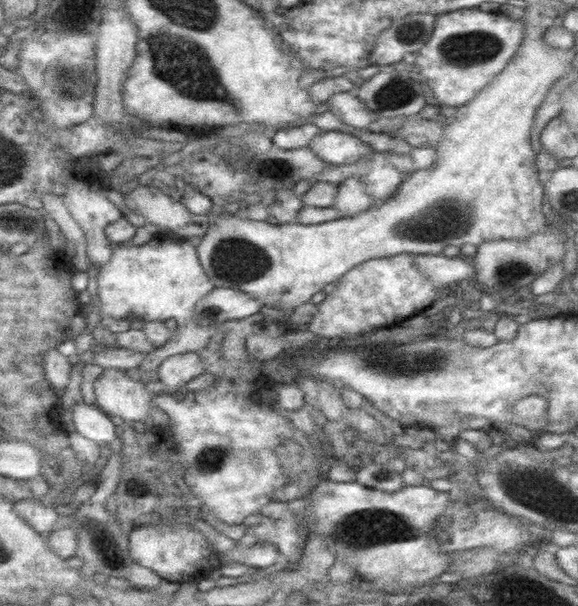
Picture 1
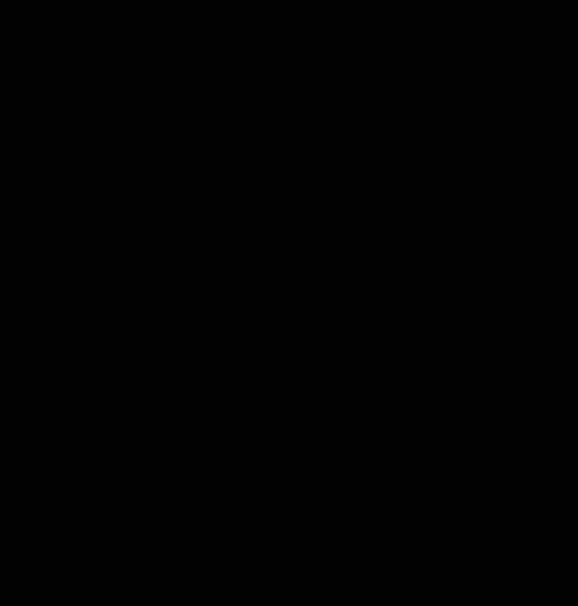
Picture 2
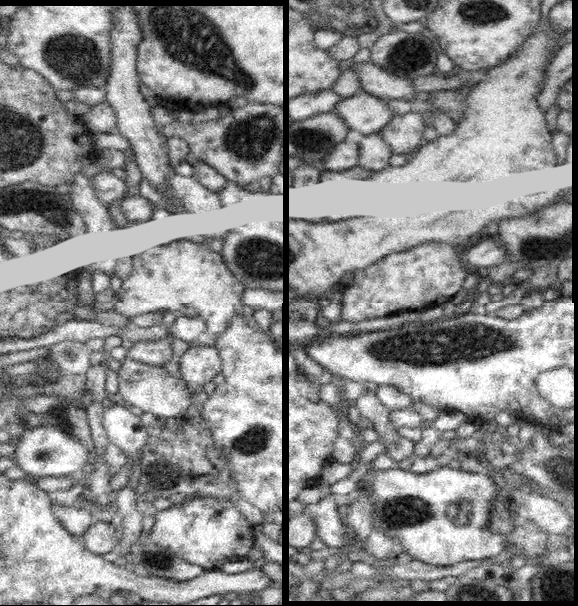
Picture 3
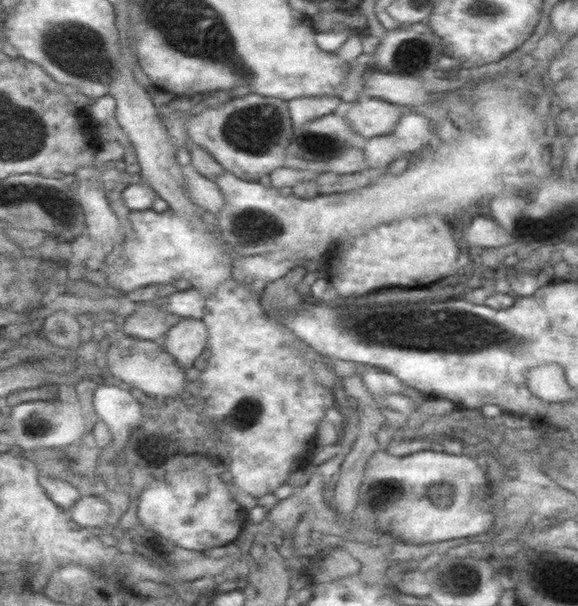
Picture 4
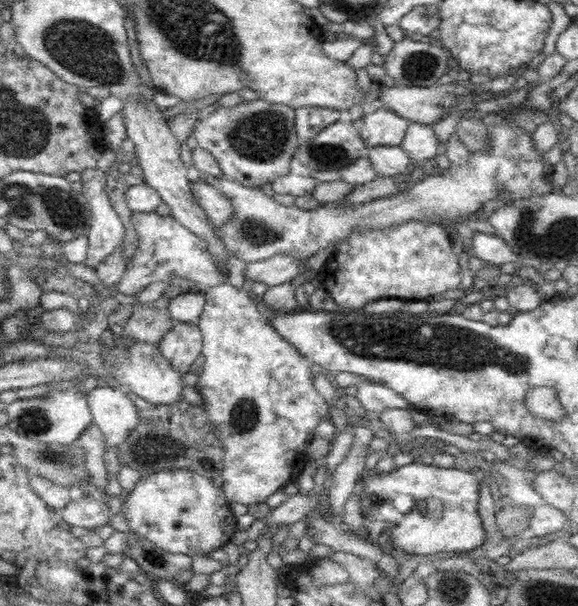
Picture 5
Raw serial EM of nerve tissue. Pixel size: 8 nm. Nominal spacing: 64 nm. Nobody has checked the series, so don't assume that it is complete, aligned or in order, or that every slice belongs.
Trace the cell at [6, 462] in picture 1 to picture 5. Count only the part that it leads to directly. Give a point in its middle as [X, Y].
[59, 420]

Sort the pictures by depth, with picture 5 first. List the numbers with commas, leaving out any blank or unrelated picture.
5, 4, 3, 1

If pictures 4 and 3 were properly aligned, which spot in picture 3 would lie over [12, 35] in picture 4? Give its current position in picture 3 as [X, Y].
[8, 43]

